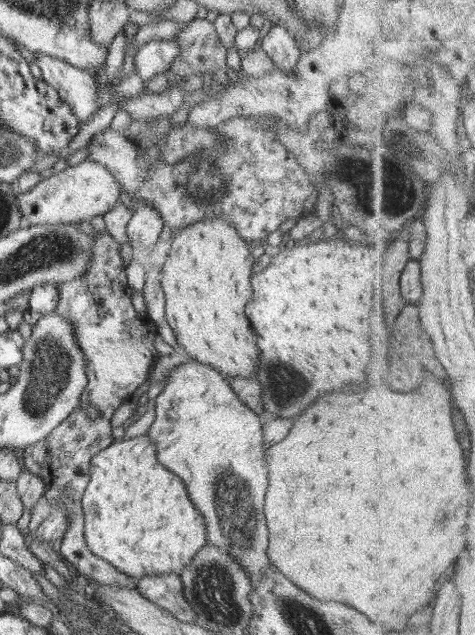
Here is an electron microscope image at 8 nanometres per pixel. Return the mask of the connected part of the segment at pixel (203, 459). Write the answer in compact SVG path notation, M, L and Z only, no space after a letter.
M187 362L171 370L167 386L154 402L155 418L147 435L156 445L158 459L173 469L187 485L189 498L195 509L203 515L207 525L207 545L215 545L222 552L243 565L251 581L263 579L271 567L267 559L267 525L263 515L263 499L267 493L267 460L263 441L265 418L256 414L231 389L229 382L217 370L201 362Z

